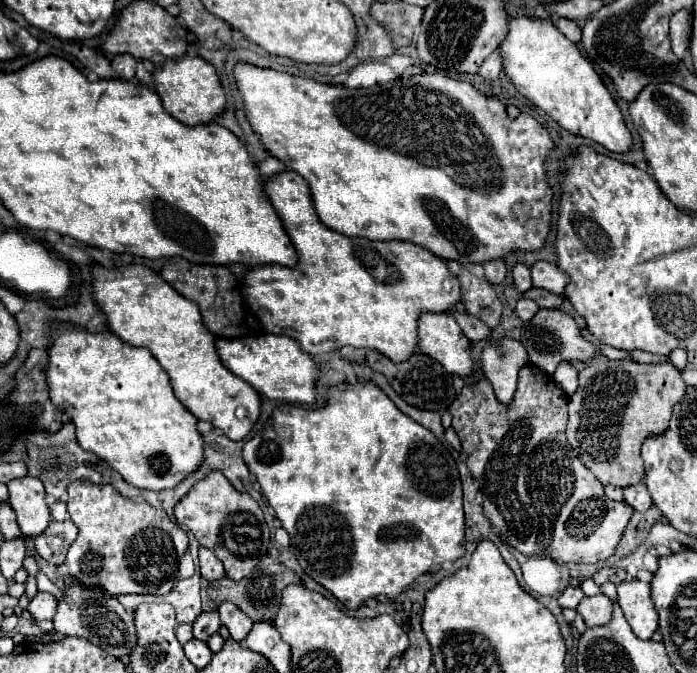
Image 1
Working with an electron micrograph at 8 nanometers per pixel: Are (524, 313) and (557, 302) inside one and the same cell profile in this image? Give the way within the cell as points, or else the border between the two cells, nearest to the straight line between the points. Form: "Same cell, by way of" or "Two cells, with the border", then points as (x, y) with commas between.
Two cells, with the border (523, 296), (525, 298), (531, 298), (531, 300), (534, 300), (540, 306), (540, 309)

